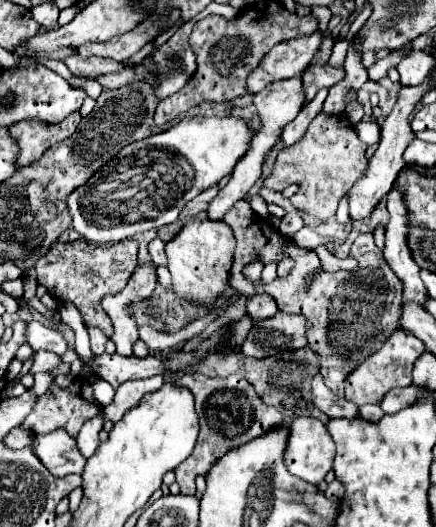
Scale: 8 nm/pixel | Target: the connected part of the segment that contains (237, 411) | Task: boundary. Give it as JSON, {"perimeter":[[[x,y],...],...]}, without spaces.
{"perimeter":[[[188,372],[180,380],[176,380],[178,386],[188,386],[192,394],[196,396],[196,414],[200,416],[200,436],[192,450],[192,454],[174,470],[176,482],[180,484],[180,494],[188,496],[196,492],[194,478],[198,474],[206,476],[208,468],[220,454],[226,454],[230,448],[236,448],[238,444],[244,444],[244,440],[256,438],[264,434],[266,428],[278,426],[284,420],[284,414],[276,408],[266,406],[260,396],[256,394],[254,386],[242,378],[240,374],[232,374],[228,378],[208,378],[200,372]]]}

